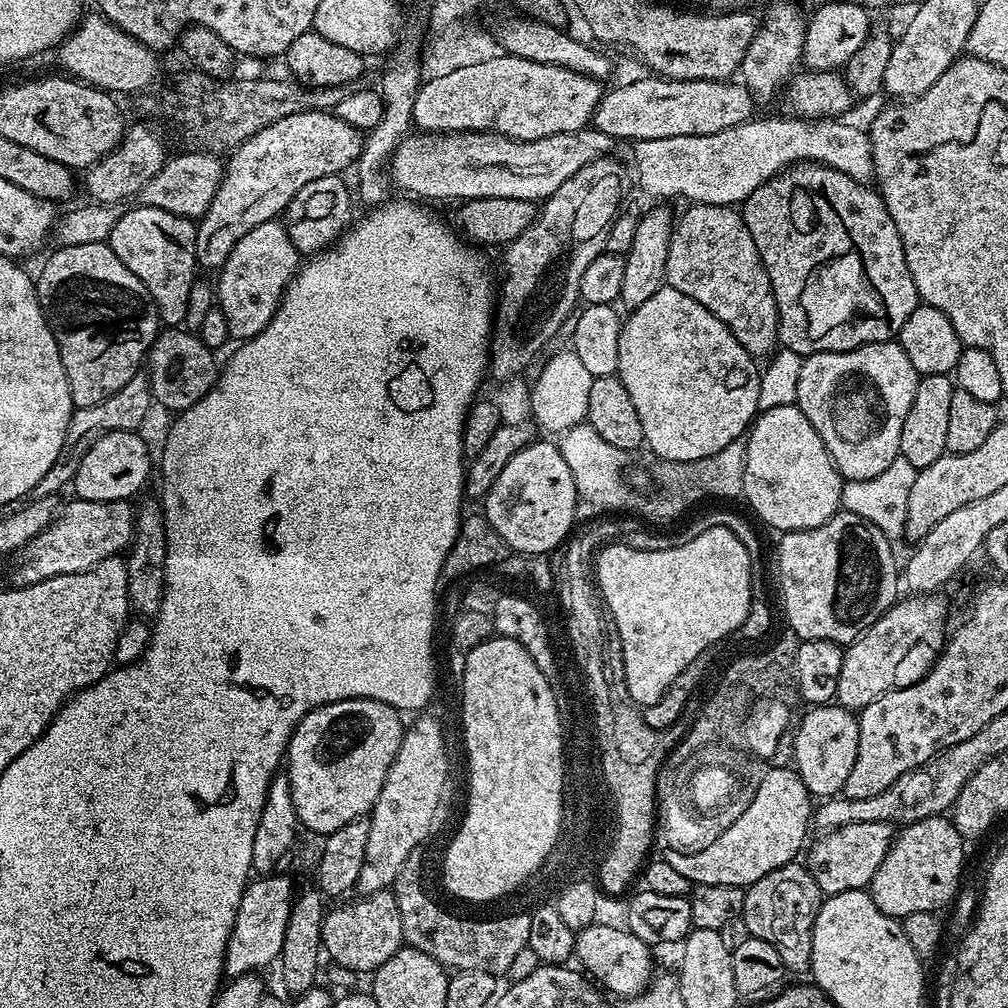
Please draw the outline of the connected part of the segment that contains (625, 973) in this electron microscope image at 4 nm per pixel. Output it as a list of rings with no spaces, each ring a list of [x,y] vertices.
[[[597,922],[590,925],[589,928],[581,928],[576,932],[574,956],[577,961],[580,959],[579,967],[601,989],[607,990],[613,997],[616,995],[616,998],[639,996],[648,987],[654,976],[652,952],[653,949],[649,945],[645,944],[643,940],[639,940],[624,926],[615,928],[612,924]]]

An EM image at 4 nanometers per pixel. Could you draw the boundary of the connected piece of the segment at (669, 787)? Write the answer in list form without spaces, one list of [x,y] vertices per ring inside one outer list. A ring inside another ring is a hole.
[[[691,751],[691,754],[692,756],[683,753],[680,764],[672,764],[672,768],[665,768],[661,764],[660,773],[656,776],[654,844],[657,849],[660,848],[661,853],[670,850],[697,852],[706,846],[710,846],[710,842],[718,839],[725,830],[730,830],[730,826],[734,826],[734,822],[738,822],[742,810],[746,810],[746,806],[750,806],[750,802],[754,798],[766,771],[765,765],[756,756],[749,754],[747,751],[740,751],[736,756],[732,756],[734,762],[730,762],[730,766],[726,764],[726,766],[720,766],[718,772],[706,772],[704,774],[702,752]]]

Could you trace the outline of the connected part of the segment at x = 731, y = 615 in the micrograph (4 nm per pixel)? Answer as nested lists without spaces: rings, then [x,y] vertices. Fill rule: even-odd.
[[[722,526],[705,530],[690,542],[672,549],[638,550],[619,542],[601,548],[595,558],[596,581],[622,642],[625,690],[632,704],[643,706],[658,702],[658,698],[666,694],[670,682],[674,682],[686,666],[705,655],[704,644],[712,648],[731,632],[739,633],[751,609],[752,566],[754,560],[748,556],[745,546]]]

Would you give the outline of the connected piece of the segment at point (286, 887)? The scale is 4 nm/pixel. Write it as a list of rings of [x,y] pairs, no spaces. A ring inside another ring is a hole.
[[[268,874],[263,878],[256,878],[249,883],[242,894],[242,902],[238,902],[238,910],[234,918],[234,930],[230,930],[230,938],[224,955],[224,970],[229,977],[246,976],[259,973],[259,968],[267,964],[275,965],[280,958],[282,938],[286,938],[286,926],[290,922],[290,910],[294,899],[291,875]]]

